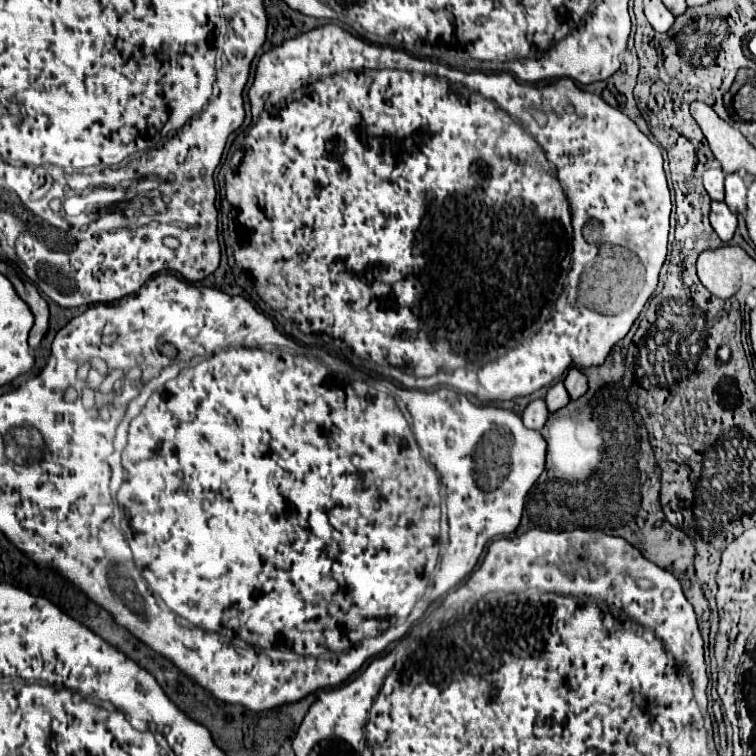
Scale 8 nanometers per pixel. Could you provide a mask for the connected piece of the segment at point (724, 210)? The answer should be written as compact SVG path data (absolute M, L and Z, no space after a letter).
M725 202L711 204L711 226L723 242L729 242L737 230L737 214L733 214Z

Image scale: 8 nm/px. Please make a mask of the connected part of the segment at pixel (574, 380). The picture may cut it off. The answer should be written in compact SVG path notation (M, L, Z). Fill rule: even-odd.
M571 368L569 370L569 374L565 376L565 388L569 390L573 400L587 392L587 376L583 374L581 368Z

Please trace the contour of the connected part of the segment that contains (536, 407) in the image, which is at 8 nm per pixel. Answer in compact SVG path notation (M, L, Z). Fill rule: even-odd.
M533 400L533 402L529 402L529 406L523 412L525 426L535 428L535 430L541 430L545 426L547 418L549 418L549 410L547 410L545 400Z

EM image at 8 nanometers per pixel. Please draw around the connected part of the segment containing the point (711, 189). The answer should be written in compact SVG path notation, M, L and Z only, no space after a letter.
M713 166L703 174L703 184L705 184L705 190L711 196L711 200L723 200L725 198L723 182L725 182L725 172L719 166Z

